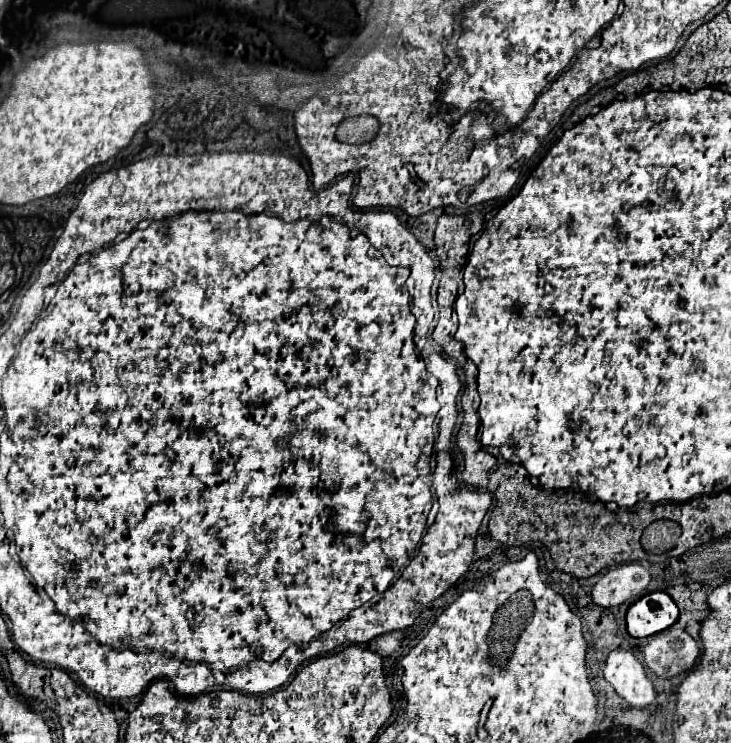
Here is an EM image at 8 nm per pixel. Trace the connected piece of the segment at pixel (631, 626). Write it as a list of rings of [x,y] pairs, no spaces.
[[[650,592],[634,602],[626,612],[628,634],[642,638],[642,634],[658,634],[678,620],[678,606],[666,592]]]

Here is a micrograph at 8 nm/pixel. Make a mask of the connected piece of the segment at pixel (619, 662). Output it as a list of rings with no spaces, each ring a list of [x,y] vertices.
[[[612,650],[608,654],[604,678],[634,708],[644,708],[656,698],[656,690],[648,680],[642,664],[628,650]]]

